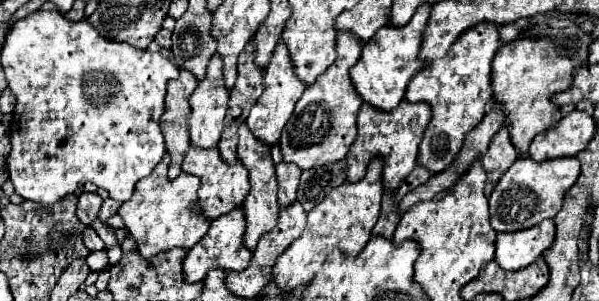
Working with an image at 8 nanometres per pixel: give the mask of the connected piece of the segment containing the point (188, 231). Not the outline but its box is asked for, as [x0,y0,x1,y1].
[117,153,209,259]

